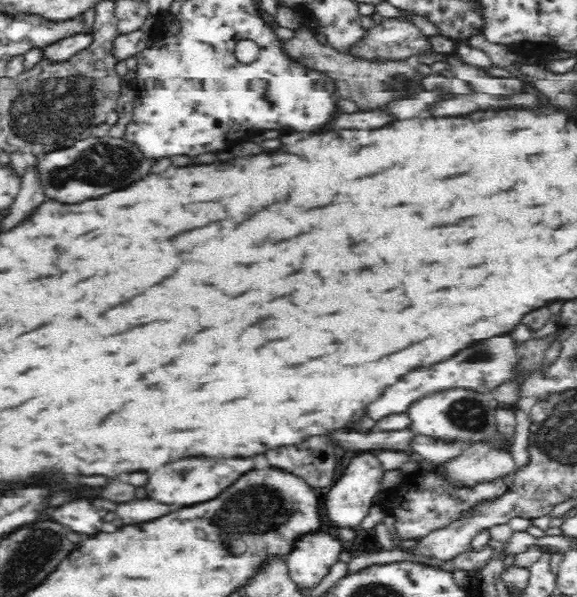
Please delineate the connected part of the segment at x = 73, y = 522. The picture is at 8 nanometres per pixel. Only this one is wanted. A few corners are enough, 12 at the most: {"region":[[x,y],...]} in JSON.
{"region":[[86,498],[52,510],[52,518],[80,534],[102,528],[100,512]]}

